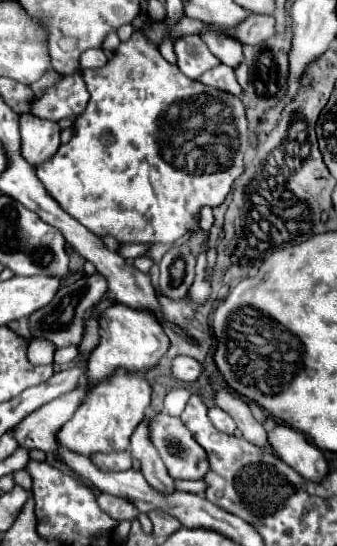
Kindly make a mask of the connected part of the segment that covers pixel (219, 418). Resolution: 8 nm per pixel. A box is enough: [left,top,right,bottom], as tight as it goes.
[210,405,236,435]

